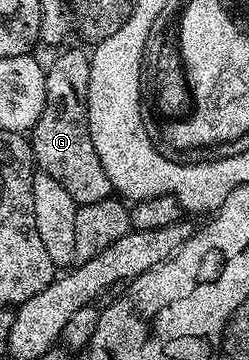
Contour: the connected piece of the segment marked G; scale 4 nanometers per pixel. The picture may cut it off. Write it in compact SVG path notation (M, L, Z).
M66 47L45 68L45 109L41 112L37 124L31 129L31 147L33 159L40 171L46 172L78 206L91 202L103 202L114 195L113 183L107 178L107 170L103 170L103 162L99 162L99 154L95 154L95 146L89 133L89 114L86 104L89 98L89 79L91 78L91 56L81 48Z

